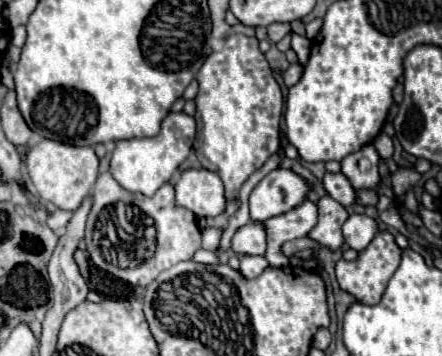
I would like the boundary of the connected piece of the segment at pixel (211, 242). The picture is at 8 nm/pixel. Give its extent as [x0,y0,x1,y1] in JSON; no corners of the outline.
[203,228,221,252]

